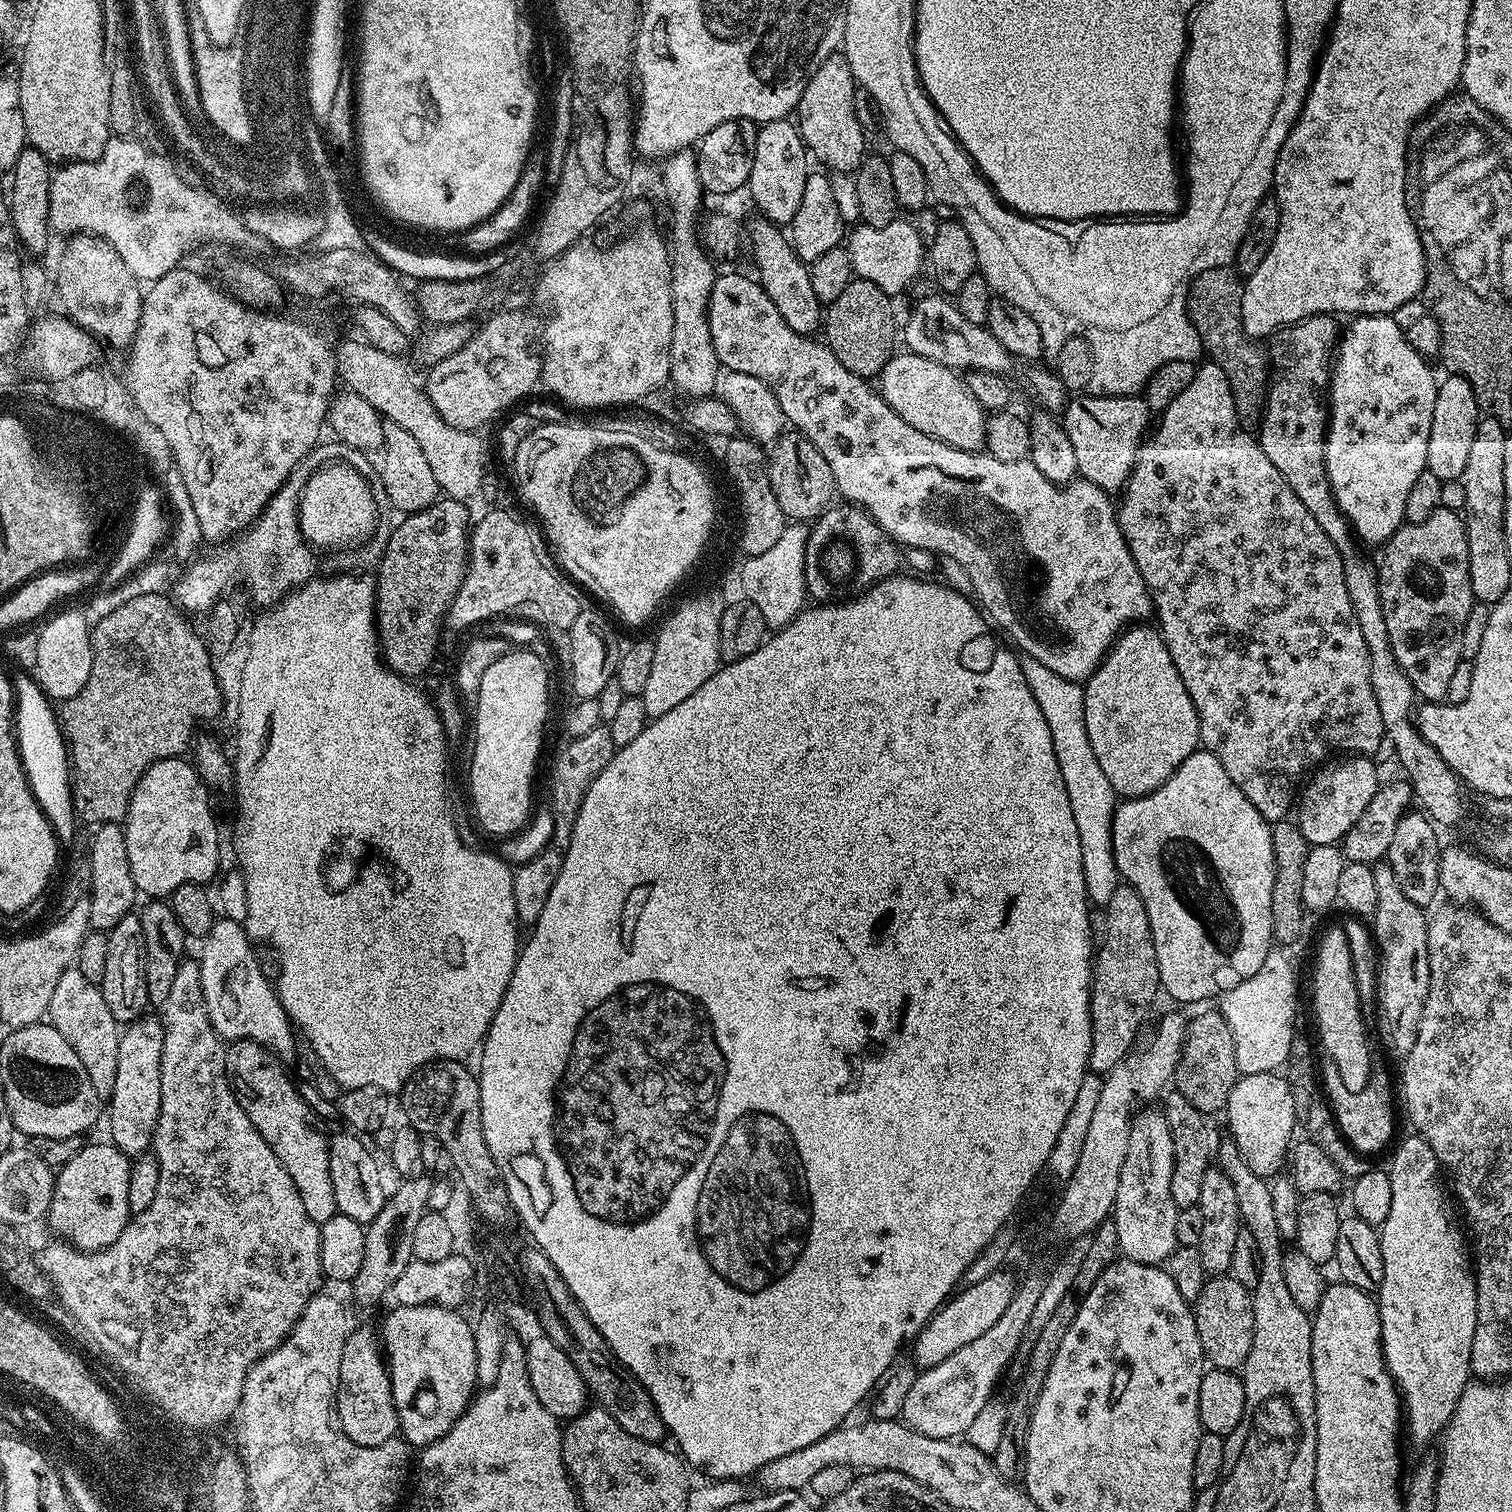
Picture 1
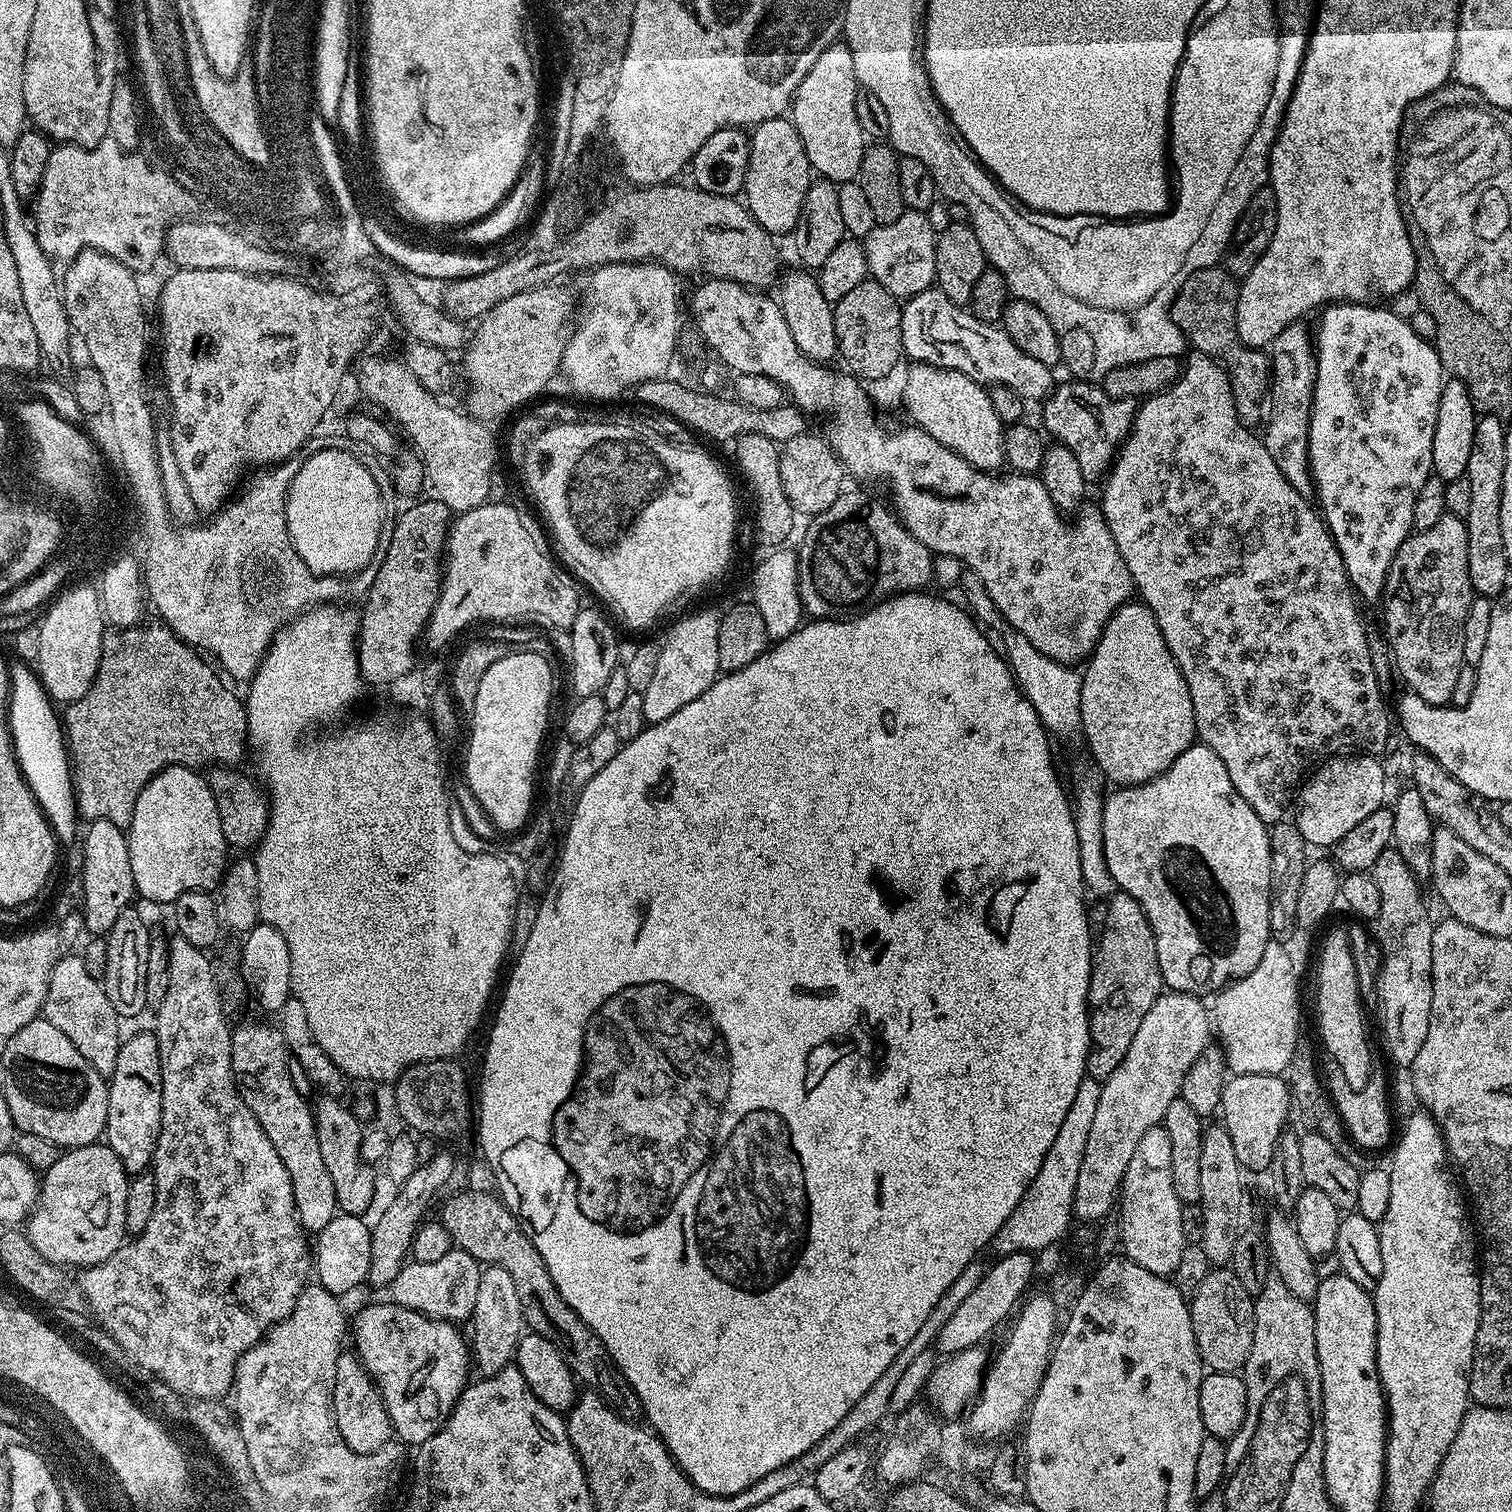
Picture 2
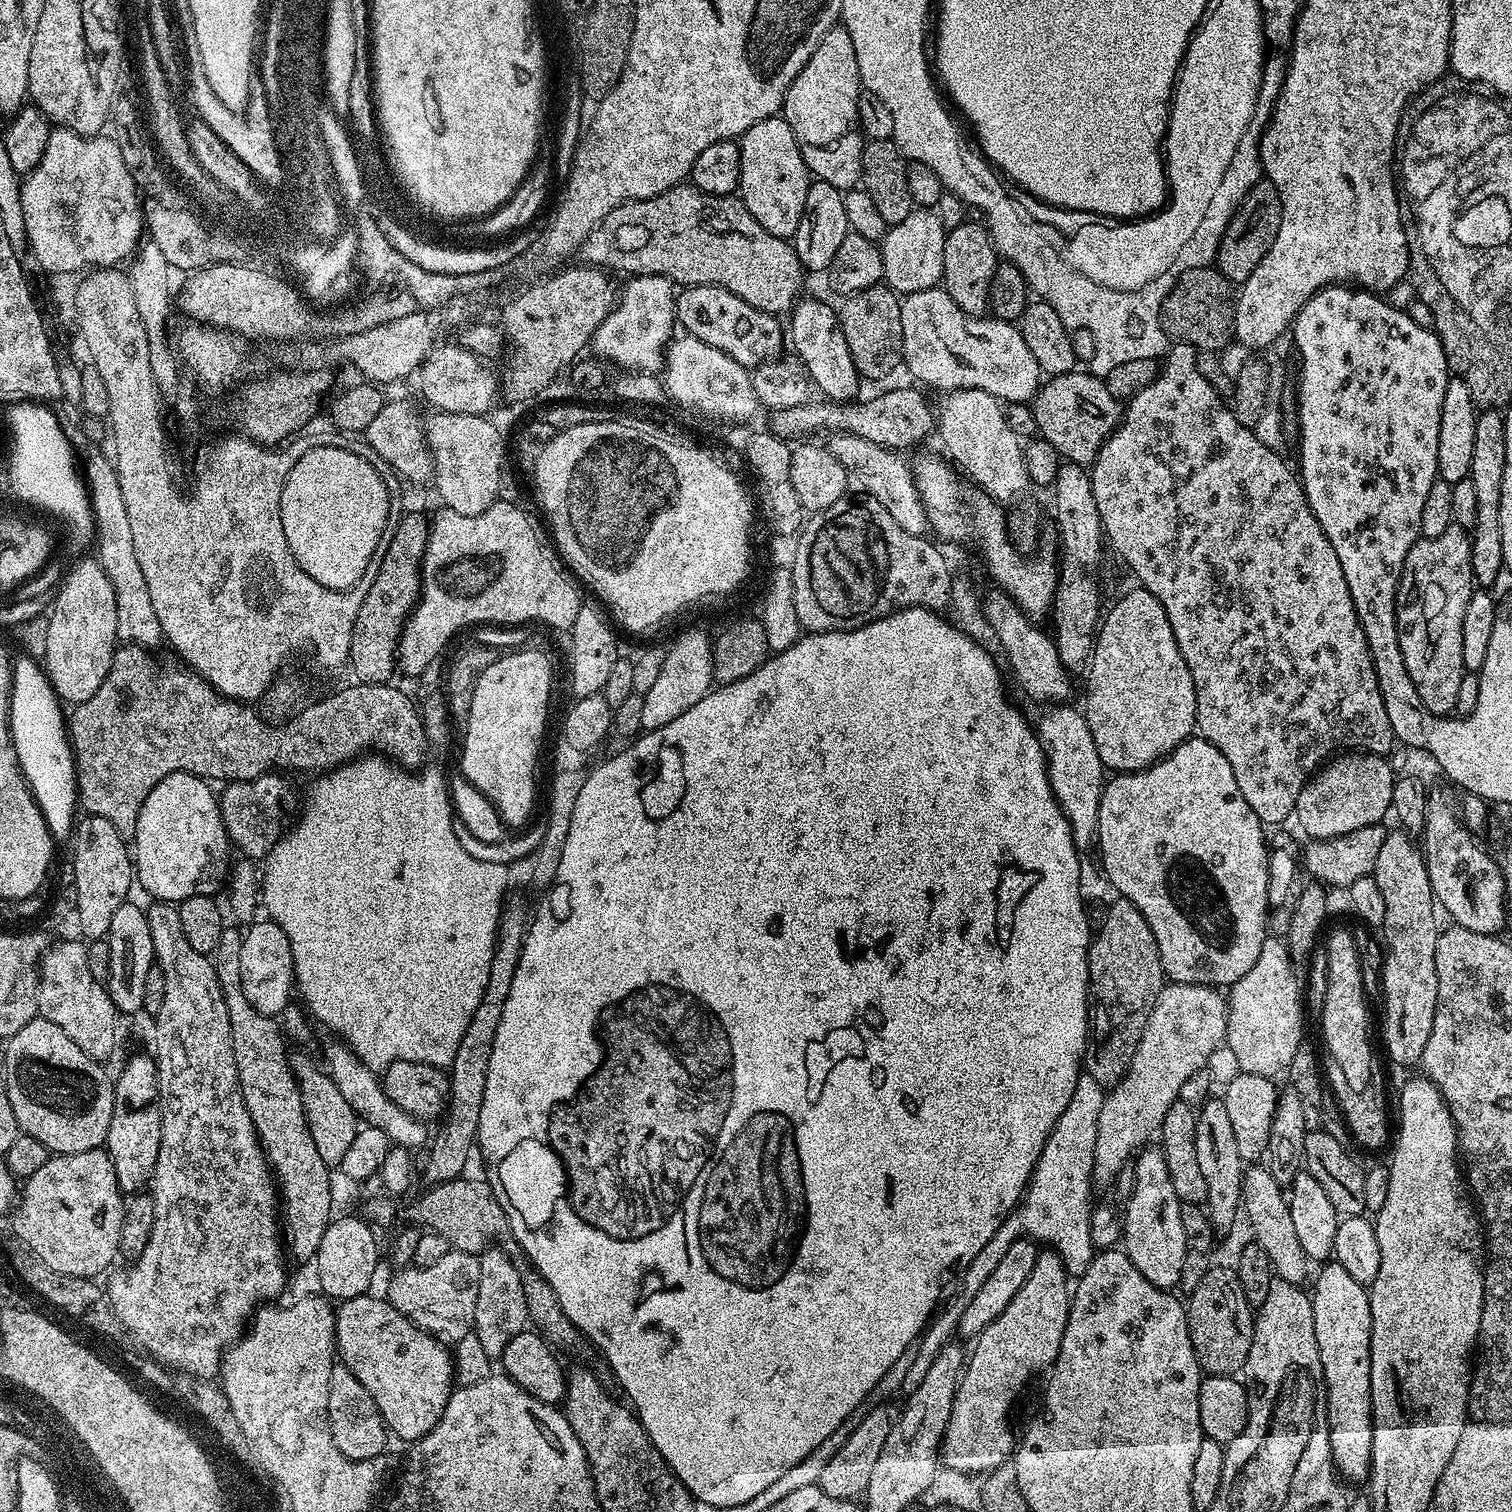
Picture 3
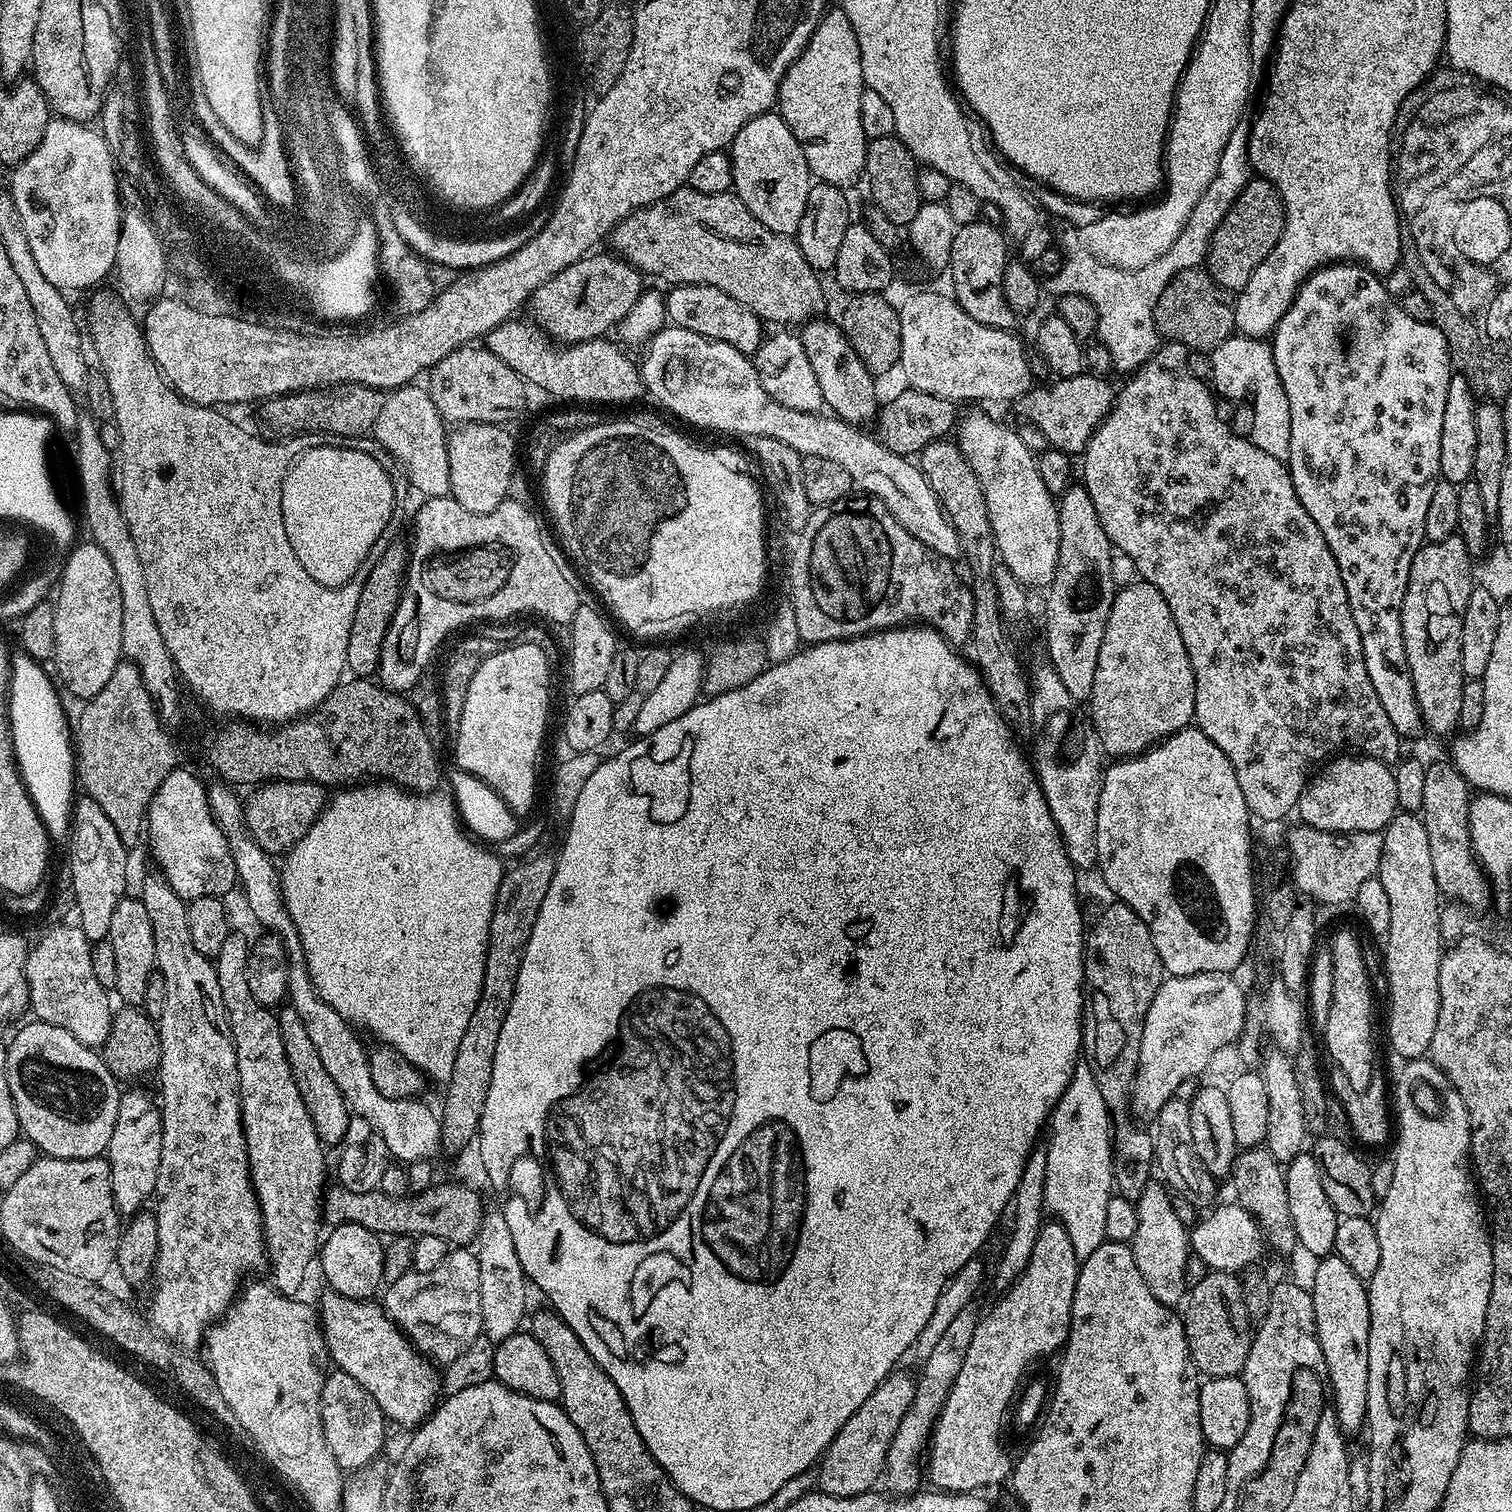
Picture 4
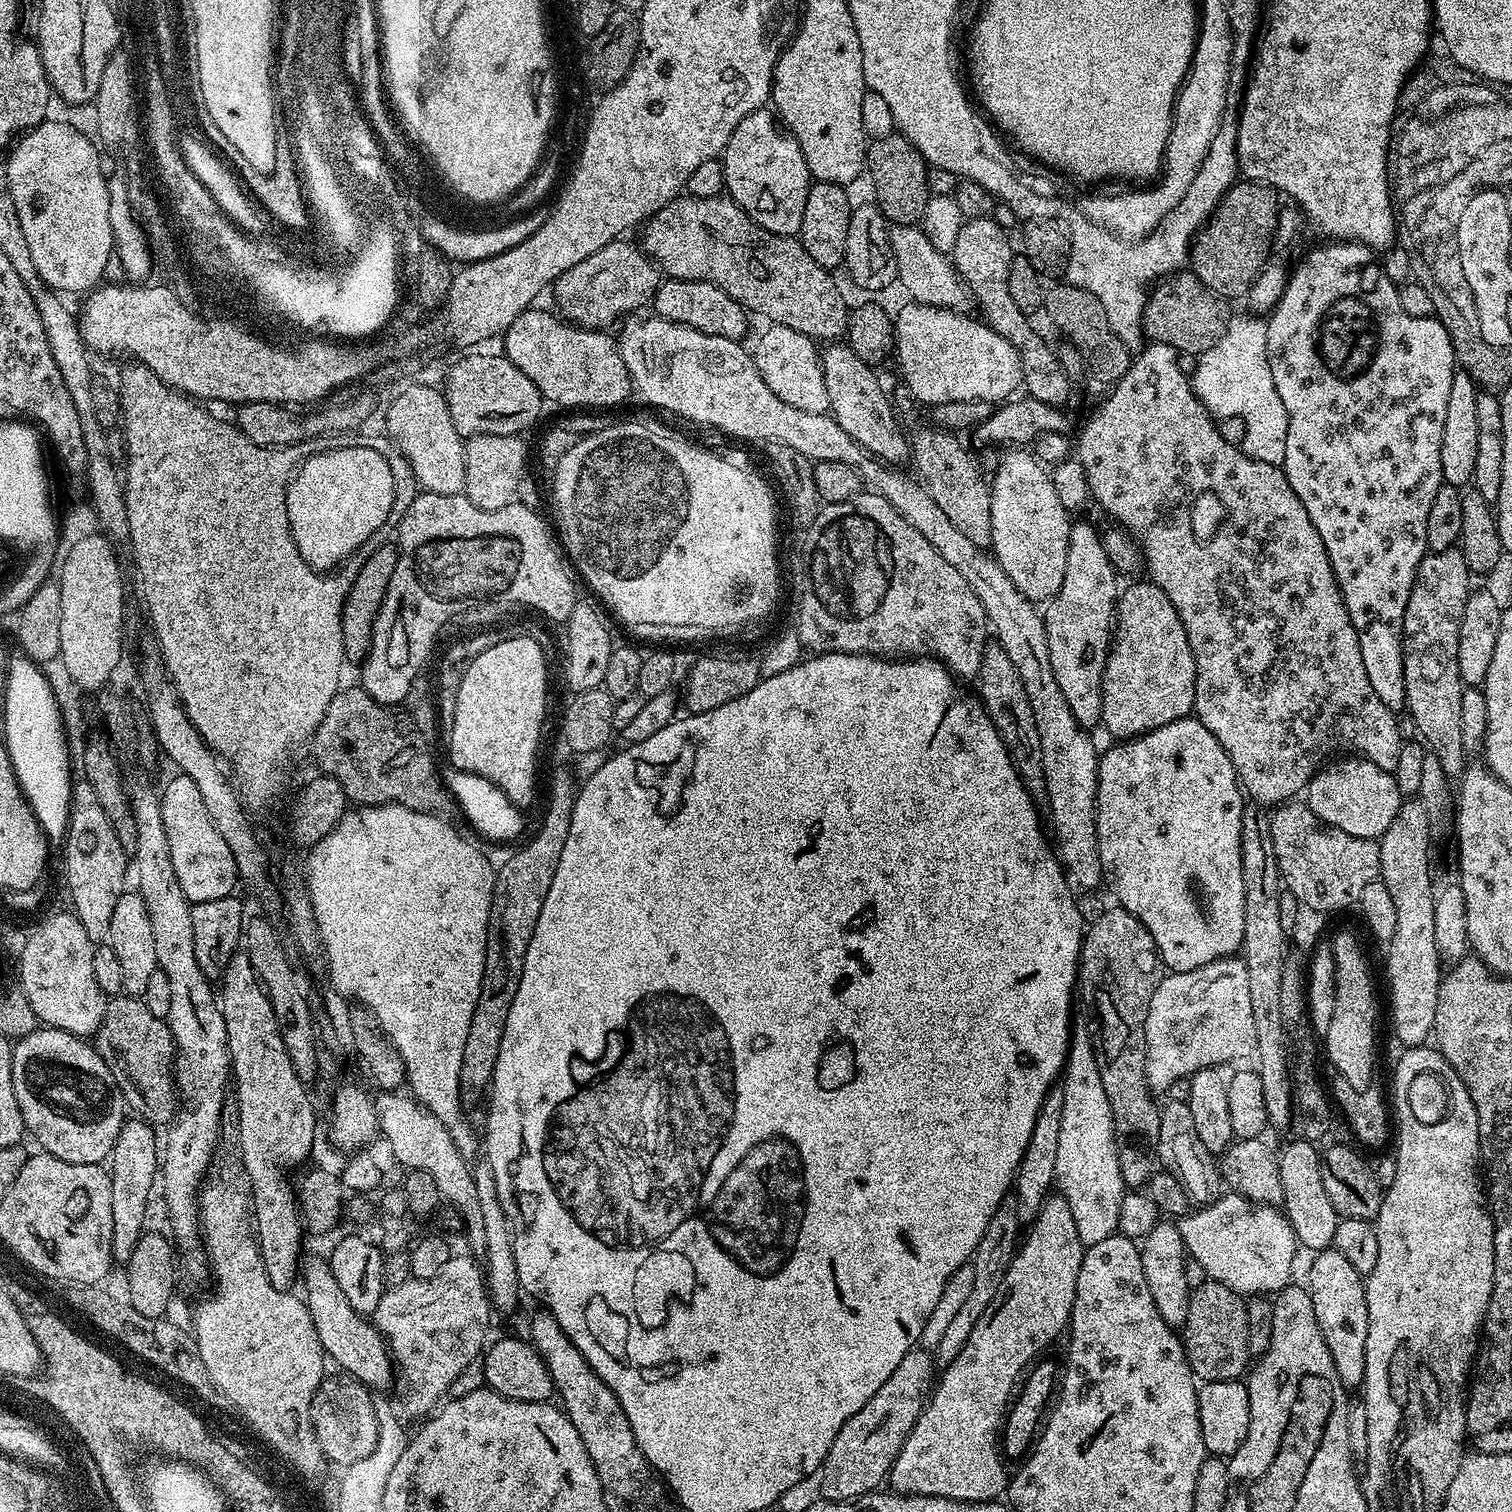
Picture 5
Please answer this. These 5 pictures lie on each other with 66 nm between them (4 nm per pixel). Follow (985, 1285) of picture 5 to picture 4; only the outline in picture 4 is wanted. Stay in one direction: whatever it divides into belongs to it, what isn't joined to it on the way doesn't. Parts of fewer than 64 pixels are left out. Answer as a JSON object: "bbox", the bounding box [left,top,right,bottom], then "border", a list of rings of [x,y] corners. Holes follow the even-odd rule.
{"bbox":[886,1303,980,1494],"border":[[[970,1303],[962,1308],[961,1313],[950,1322],[949,1328],[942,1334],[941,1340],[937,1341],[933,1352],[921,1363],[922,1370],[917,1375],[914,1402],[906,1412],[906,1417],[899,1423],[887,1454],[886,1470],[891,1486],[898,1491],[895,1493],[910,1494],[919,1487],[920,1476],[915,1463],[919,1458],[921,1461],[922,1451],[931,1439],[932,1428],[940,1417],[942,1406],[945,1405],[946,1398],[949,1397],[954,1381],[966,1360],[966,1353],[980,1317],[980,1310],[976,1307],[975,1303]]]}

